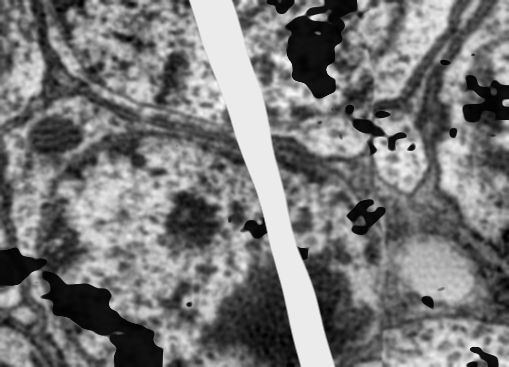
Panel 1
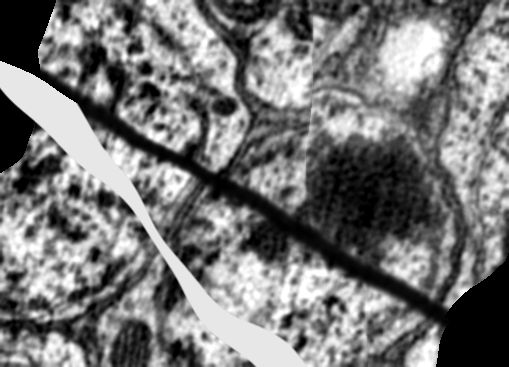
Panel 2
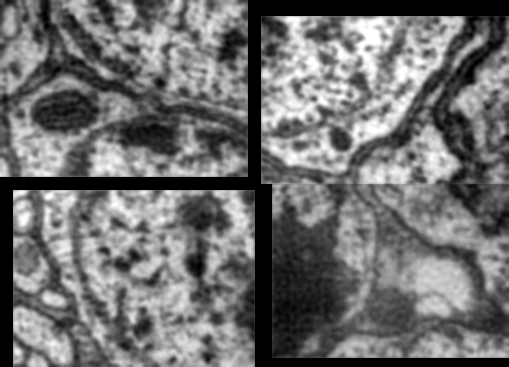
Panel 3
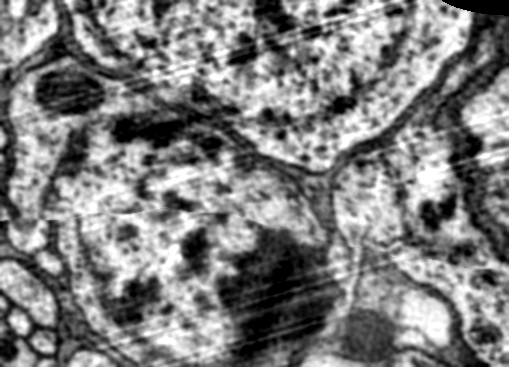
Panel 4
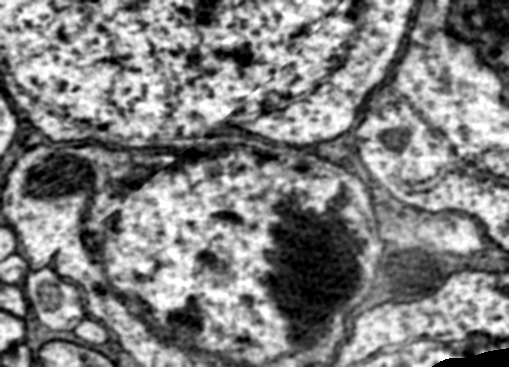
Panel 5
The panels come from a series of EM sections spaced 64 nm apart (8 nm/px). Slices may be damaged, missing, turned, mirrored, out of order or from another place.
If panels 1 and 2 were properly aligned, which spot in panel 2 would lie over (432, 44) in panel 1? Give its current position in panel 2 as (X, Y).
(195, 11)

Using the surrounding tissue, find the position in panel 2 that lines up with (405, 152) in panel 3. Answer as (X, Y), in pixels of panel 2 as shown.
(262, 46)

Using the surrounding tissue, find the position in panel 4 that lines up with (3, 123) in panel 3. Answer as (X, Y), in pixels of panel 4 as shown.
(2, 93)

